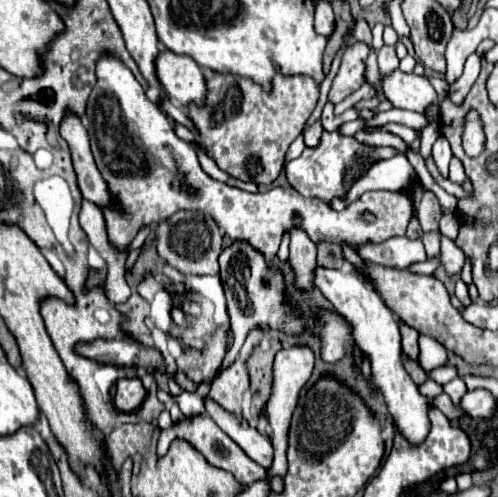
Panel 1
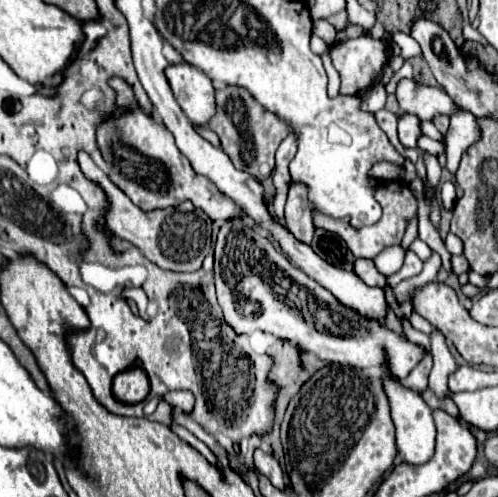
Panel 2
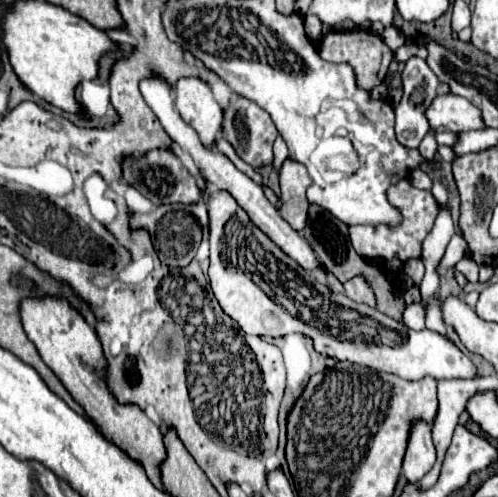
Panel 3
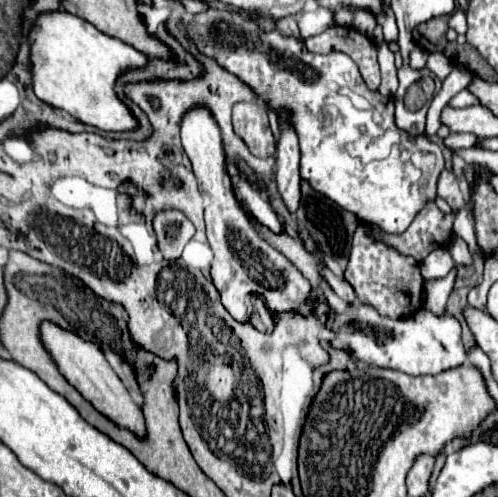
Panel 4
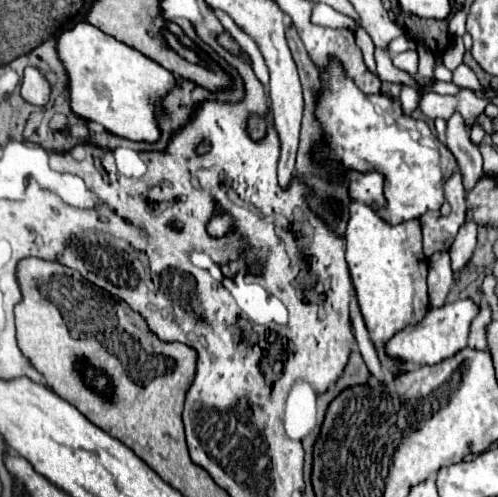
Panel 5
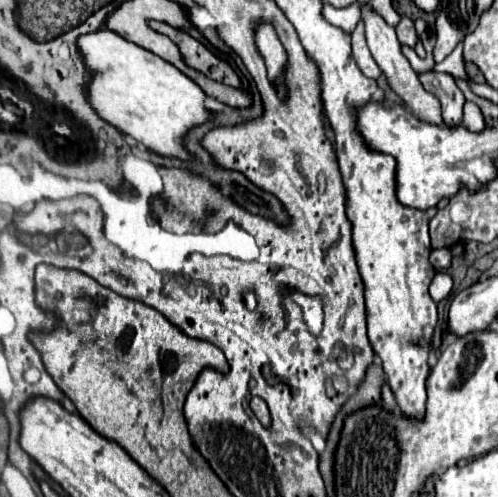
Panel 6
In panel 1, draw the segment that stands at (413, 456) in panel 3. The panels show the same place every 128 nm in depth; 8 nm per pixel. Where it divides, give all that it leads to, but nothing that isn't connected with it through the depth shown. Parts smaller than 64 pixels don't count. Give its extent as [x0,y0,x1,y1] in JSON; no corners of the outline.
[314,266,432,446]

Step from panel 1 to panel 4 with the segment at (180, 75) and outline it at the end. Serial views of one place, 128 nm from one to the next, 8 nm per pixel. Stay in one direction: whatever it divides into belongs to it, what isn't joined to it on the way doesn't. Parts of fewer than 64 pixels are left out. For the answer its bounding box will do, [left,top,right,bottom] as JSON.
[182,108,466,376]

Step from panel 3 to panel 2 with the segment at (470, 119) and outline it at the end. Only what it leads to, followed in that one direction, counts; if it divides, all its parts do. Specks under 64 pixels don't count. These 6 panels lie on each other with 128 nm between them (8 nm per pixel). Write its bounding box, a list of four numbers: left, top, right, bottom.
[396,78,458,120]

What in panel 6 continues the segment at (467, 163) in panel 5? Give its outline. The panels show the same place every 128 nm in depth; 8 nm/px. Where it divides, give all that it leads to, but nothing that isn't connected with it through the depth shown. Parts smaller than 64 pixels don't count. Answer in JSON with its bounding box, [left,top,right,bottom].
[420,74,466,126]

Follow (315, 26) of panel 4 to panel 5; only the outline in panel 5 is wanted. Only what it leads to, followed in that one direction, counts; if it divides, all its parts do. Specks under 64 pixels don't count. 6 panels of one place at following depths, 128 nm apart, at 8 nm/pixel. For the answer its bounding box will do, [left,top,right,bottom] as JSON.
[312,4,358,30]

